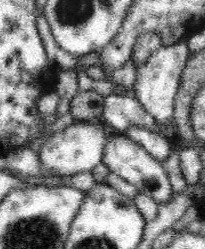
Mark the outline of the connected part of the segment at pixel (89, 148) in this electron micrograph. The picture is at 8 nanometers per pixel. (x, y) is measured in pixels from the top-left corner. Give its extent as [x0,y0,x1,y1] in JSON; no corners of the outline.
[37,122,111,176]

